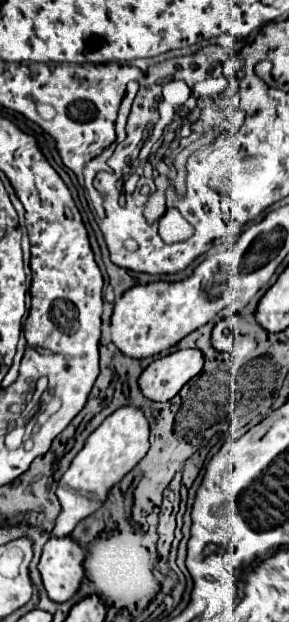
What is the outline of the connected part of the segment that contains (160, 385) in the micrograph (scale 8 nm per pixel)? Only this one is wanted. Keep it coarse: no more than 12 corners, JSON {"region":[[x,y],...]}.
{"region":[[200,350],[154,360],[138,378],[152,402],[168,402],[202,370]]}

